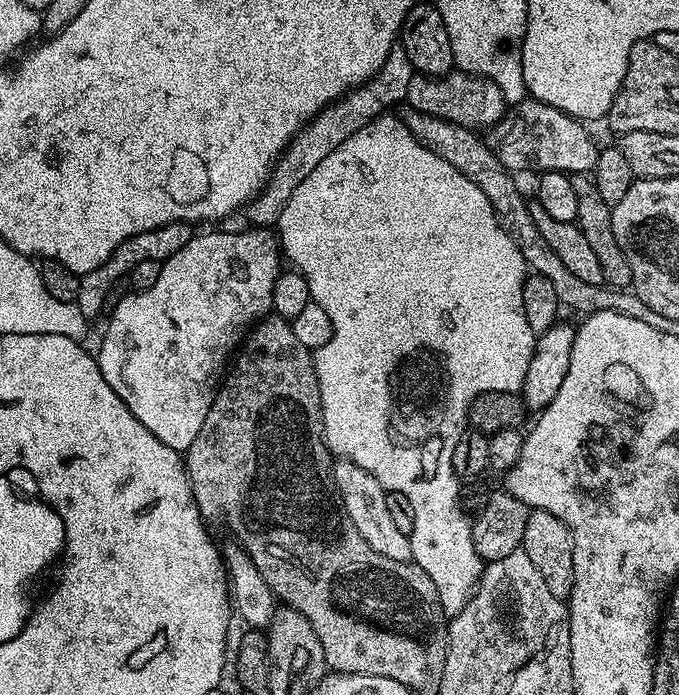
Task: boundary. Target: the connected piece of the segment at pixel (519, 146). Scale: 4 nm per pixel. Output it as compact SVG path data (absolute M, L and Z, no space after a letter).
M525 98L505 115L499 124L491 129L490 135L496 139L494 149L497 157L513 174L520 172L567 172L572 174L579 168L582 174L596 171L596 163L600 154L598 144L592 141L581 121L567 116L549 104L540 100Z

